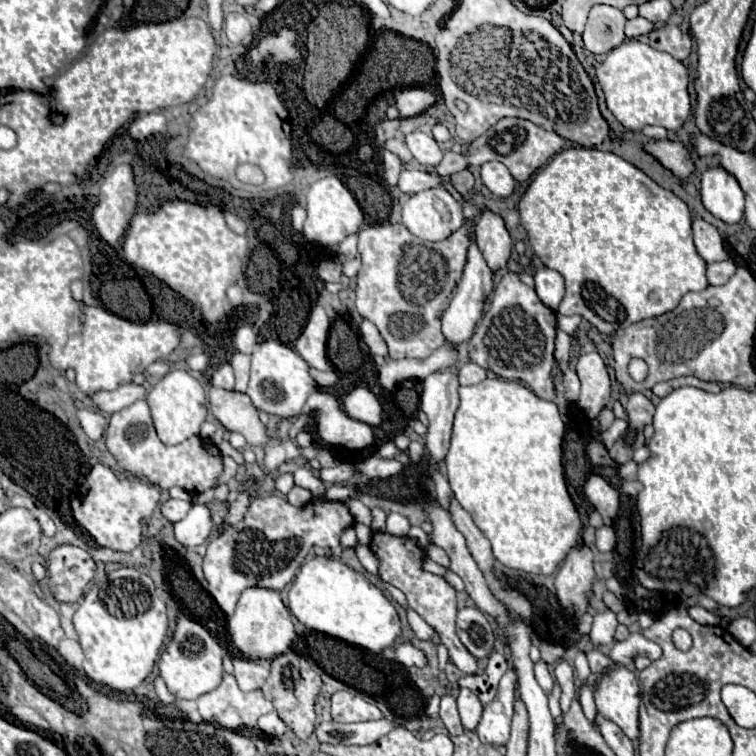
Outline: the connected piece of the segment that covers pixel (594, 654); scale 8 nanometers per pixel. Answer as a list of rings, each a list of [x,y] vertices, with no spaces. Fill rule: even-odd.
[[[590,649],[590,651],[586,651],[586,657],[588,657],[588,663],[590,663],[590,669],[594,671],[594,673],[598,673],[598,671],[602,671],[604,667],[608,667],[608,665],[612,665],[612,659],[610,657],[606,657],[600,649]]]

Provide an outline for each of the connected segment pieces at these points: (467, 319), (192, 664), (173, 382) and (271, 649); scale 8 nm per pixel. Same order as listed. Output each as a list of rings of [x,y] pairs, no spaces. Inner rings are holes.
[[[472,231],[472,245],[470,245],[470,251],[468,251],[468,263],[464,267],[464,275],[462,275],[462,281],[458,283],[456,287],[456,293],[454,293],[454,299],[450,303],[450,307],[444,311],[442,315],[442,333],[446,337],[448,343],[452,345],[462,345],[466,343],[472,333],[474,333],[474,327],[476,327],[476,321],[482,317],[482,309],[484,309],[484,301],[486,297],[490,295],[494,287],[494,275],[492,271],[486,267],[486,261],[482,259],[482,253],[478,251],[476,247],[476,241],[474,241],[474,231]]]
[[[180,615],[180,619],[178,619],[174,637],[172,637],[170,645],[166,647],[166,653],[168,655],[160,655],[158,669],[160,669],[160,675],[166,681],[168,689],[178,699],[196,699],[196,697],[216,689],[225,674],[233,676],[232,656],[224,657],[224,649],[218,645],[218,641],[200,623],[194,623],[192,619],[184,617],[184,615]]]
[[[172,369],[168,375],[164,375],[148,393],[146,397],[154,427],[158,431],[158,437],[164,445],[178,445],[194,435],[200,435],[200,427],[206,421],[208,407],[206,407],[206,393],[198,379],[194,379],[184,369]]]
[[[248,587],[242,593],[236,611],[228,621],[228,629],[234,645],[252,661],[272,661],[274,657],[286,653],[296,637],[292,615],[282,603],[280,593],[266,587]]]

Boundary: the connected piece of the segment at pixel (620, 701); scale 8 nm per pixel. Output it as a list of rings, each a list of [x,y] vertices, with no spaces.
[[[618,665],[604,675],[594,693],[598,713],[614,721],[630,739],[638,737],[638,693],[636,675],[624,665]]]

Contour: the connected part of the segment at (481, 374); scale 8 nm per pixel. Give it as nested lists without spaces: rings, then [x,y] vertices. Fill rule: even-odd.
[[[468,361],[466,365],[460,367],[458,377],[460,377],[460,385],[474,385],[474,383],[480,383],[486,379],[486,371],[480,365]]]

